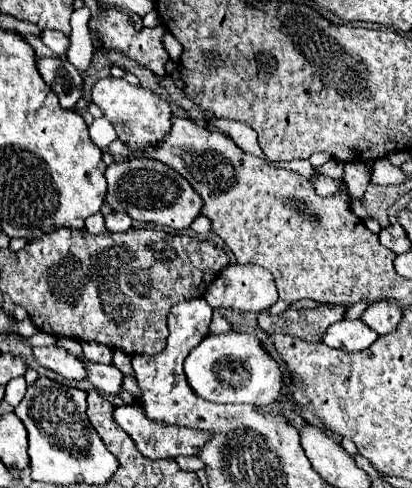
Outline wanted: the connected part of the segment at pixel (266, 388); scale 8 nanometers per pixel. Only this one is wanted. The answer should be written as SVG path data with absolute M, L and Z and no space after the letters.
M234 329L220 335L208 335L198 347L194 347L184 361L184 373L194 393L214 403L250 403L266 407L280 401L286 387L280 365L262 347L262 341L250 333Z

